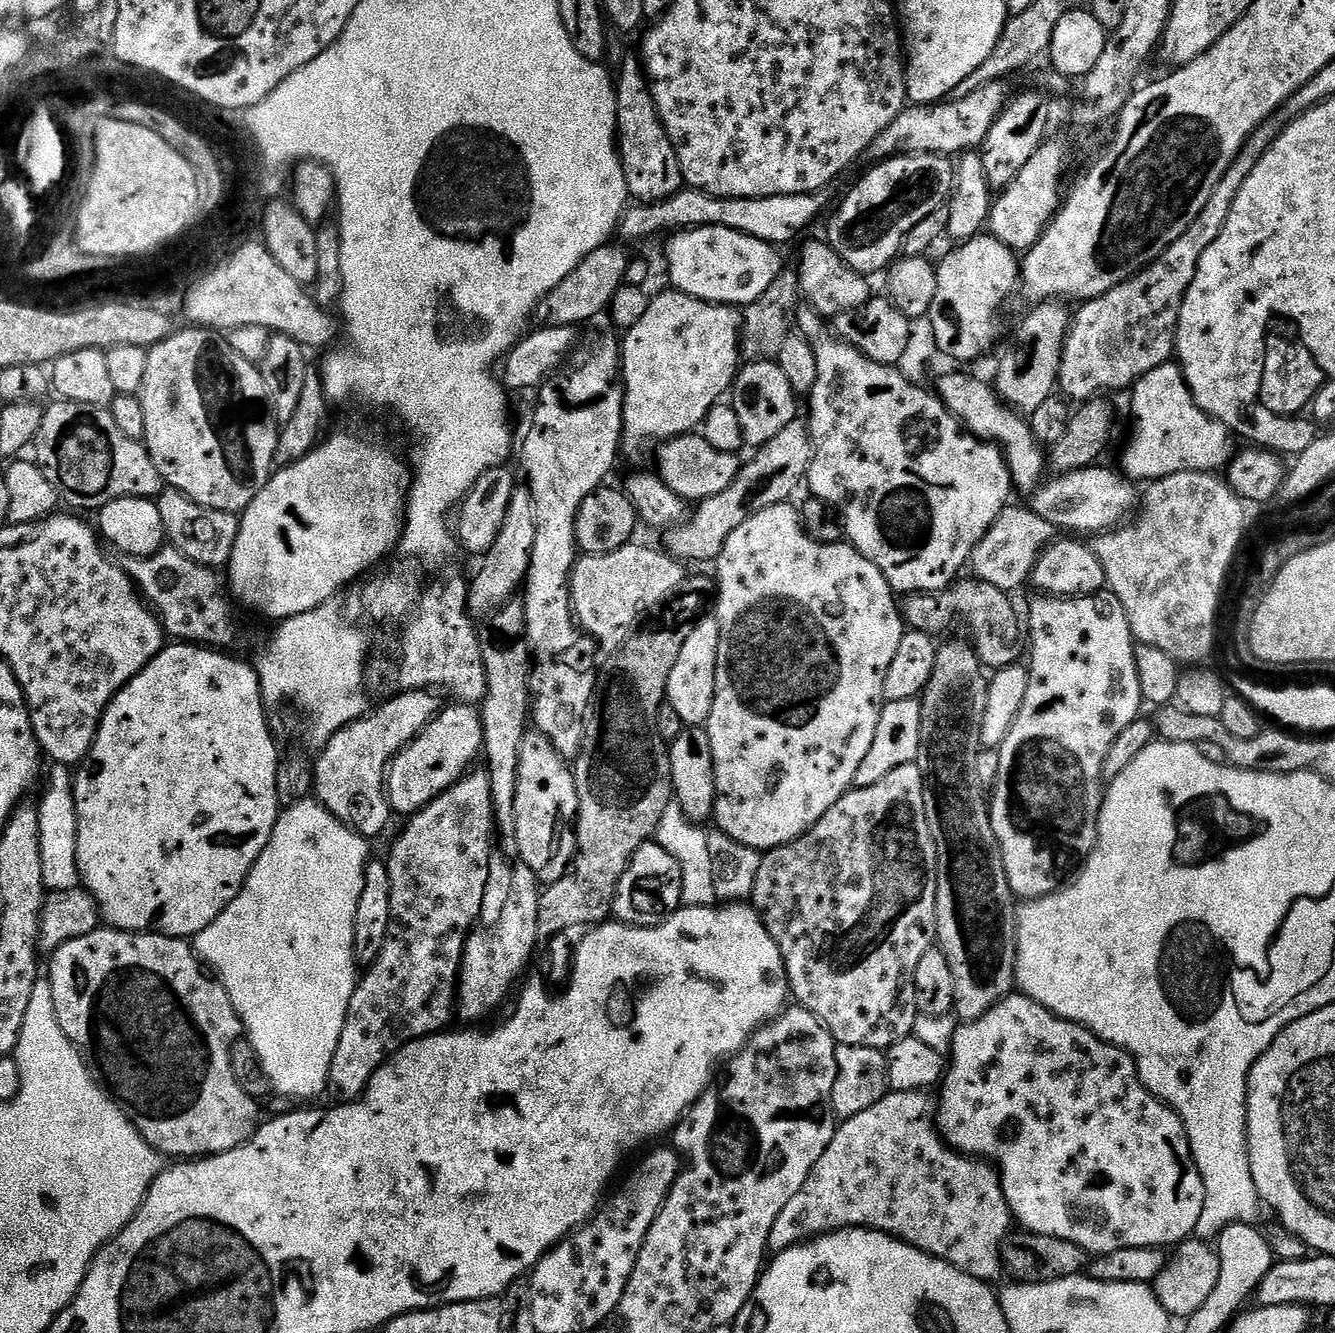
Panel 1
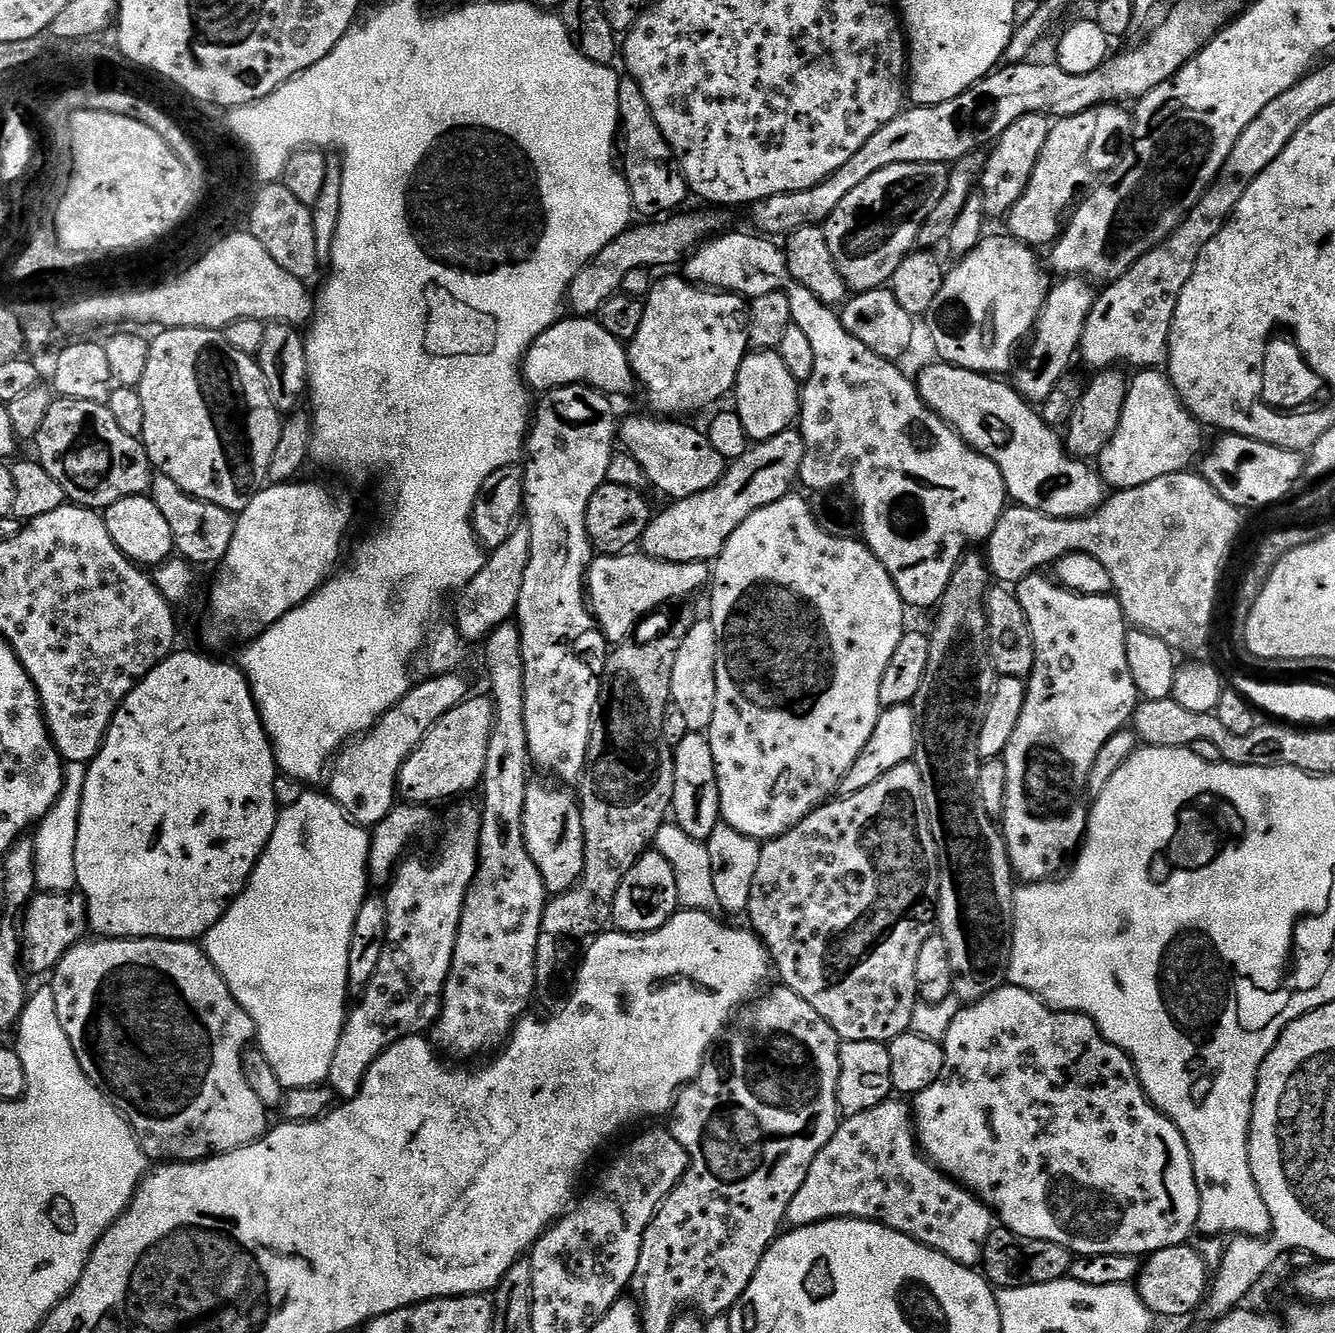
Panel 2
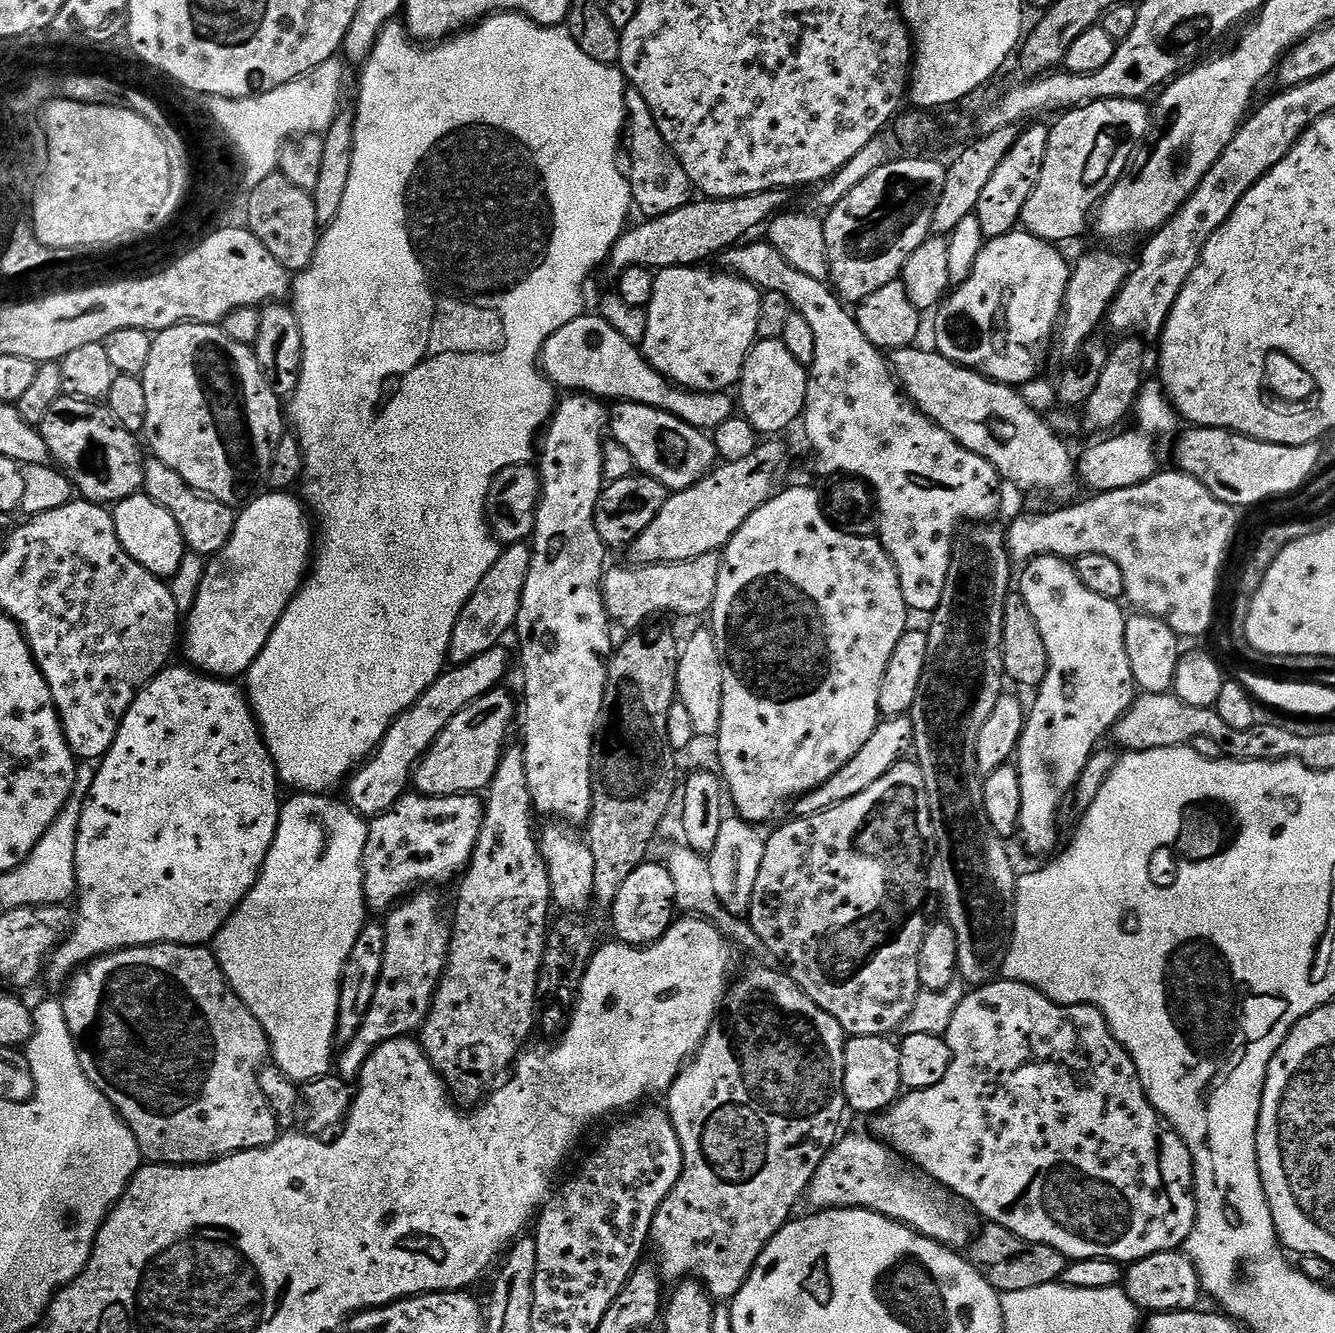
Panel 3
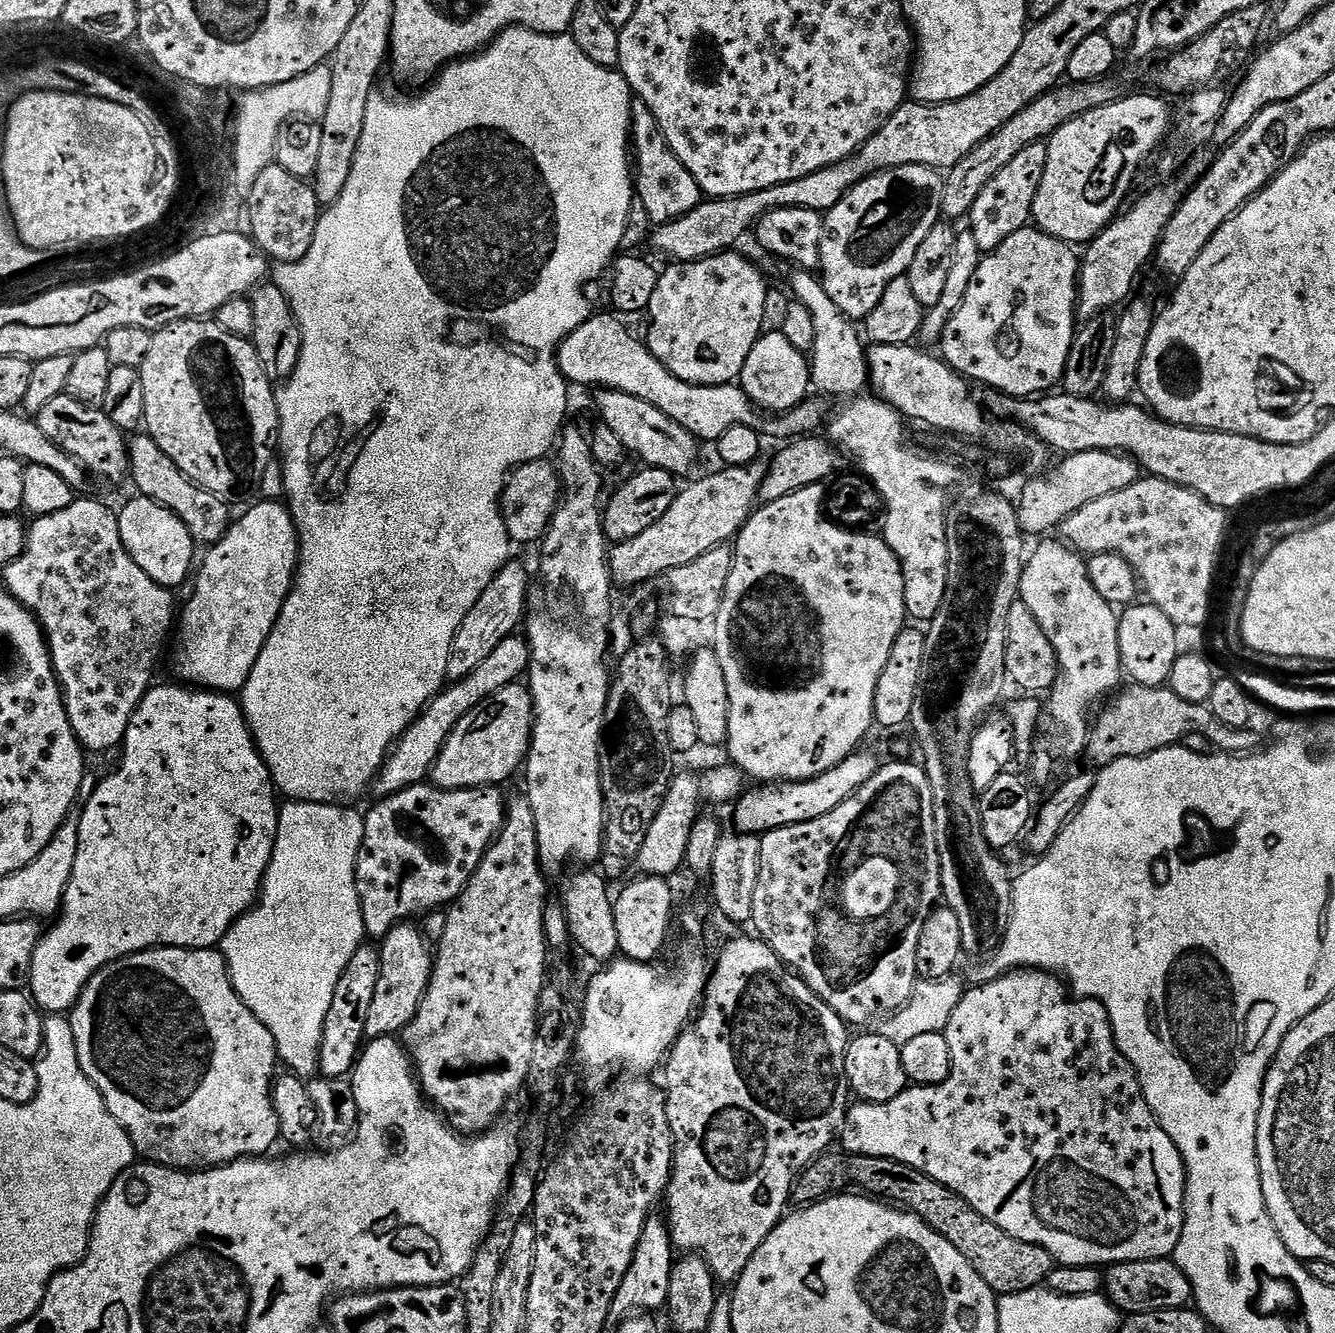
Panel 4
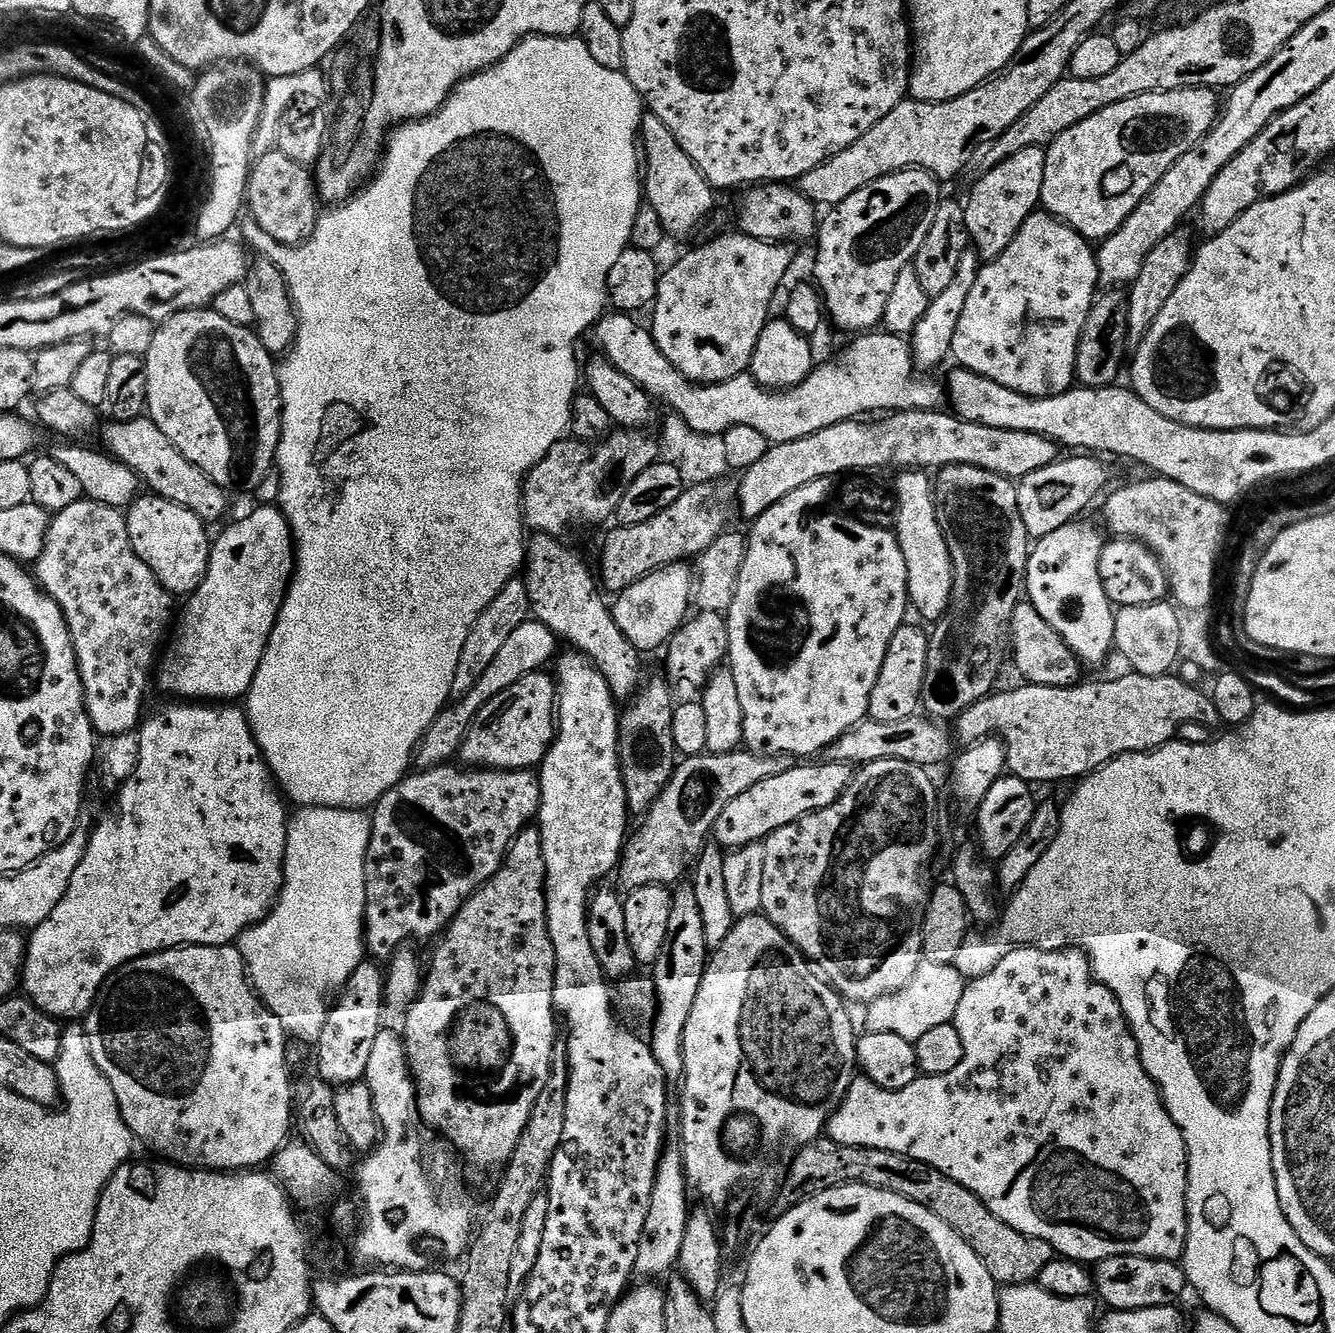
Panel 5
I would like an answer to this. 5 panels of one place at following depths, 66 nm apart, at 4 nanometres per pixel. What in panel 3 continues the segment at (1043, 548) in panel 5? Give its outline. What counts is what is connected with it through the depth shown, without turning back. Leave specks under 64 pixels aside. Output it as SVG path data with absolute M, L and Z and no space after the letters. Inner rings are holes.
M1037 556L1028 561L1021 572L1024 573L1020 576L1019 599L1036 623L1048 655L1048 669L1044 674L1044 681L1035 693L1036 701L1032 708L1030 704L1027 709L1020 744L1016 747L1014 757L1014 767L1020 779L1018 840L1024 843L1024 848L1030 855L1047 857L1055 853L1061 843L1056 819L1060 816L1064 799L1073 795L1078 774L1082 774L1086 762L1103 741L1100 739L1107 732L1109 735L1117 721L1128 713L1129 706L1138 695L1138 689L1130 670L1130 658L1126 658L1126 612L1119 608L1121 605L1117 601L1102 598L1102 594L1094 594L1094 590L1086 590L1075 567L1060 556Z

